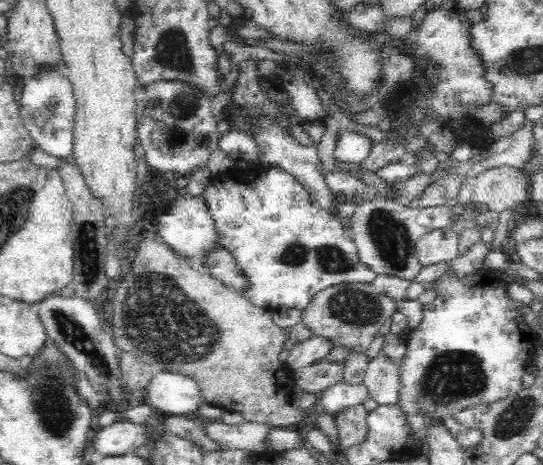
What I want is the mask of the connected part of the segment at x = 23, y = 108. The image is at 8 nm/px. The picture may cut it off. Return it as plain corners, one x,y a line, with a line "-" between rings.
40,72
36,78
24,79
18,95
20,114
37,146
54,158
66,158
73,150
73,128
76,116
71,82
65,72

